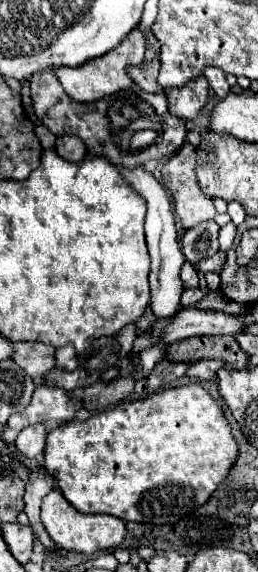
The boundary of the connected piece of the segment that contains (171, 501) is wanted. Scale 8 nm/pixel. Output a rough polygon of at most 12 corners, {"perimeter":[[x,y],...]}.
{"perimeter":[[200,385],[48,431],[80,513],[176,523],[238,445]]}

